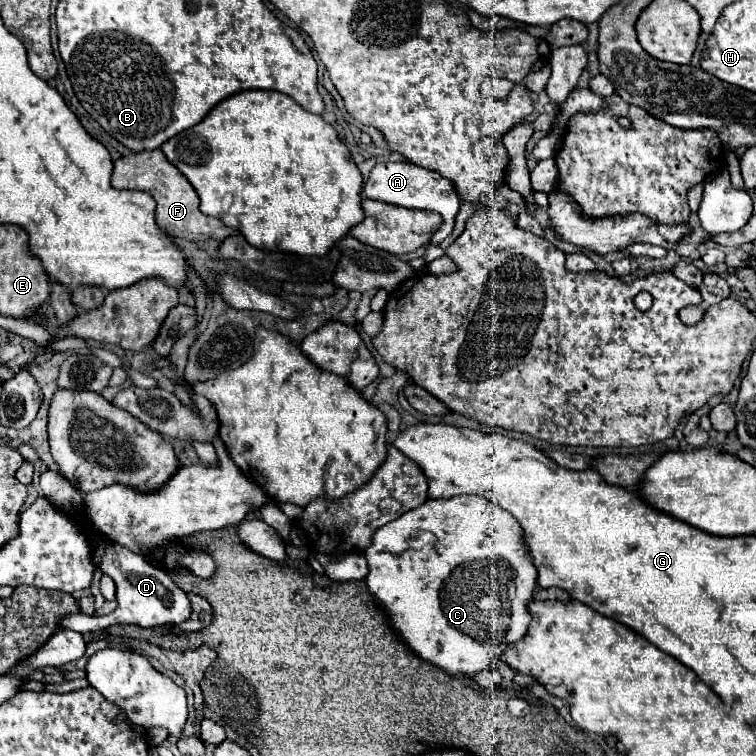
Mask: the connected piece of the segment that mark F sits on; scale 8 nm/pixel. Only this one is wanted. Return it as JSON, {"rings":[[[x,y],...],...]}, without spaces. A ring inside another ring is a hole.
{"rings":[[[161,150],[137,152],[129,156],[121,156],[115,160],[115,168],[111,174],[111,186],[119,190],[143,190],[149,192],[157,202],[157,224],[173,238],[183,240],[207,240],[207,238],[227,238],[233,236],[235,230],[225,226],[219,218],[205,216],[199,210],[199,196],[189,180],[165,158]]]}

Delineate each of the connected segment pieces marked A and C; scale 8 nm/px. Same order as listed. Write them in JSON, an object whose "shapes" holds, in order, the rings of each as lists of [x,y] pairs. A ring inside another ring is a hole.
{"shapes":[[[[409,162],[375,164],[371,174],[369,174],[367,184],[363,186],[363,194],[371,200],[381,200],[381,202],[405,206],[405,208],[431,210],[431,212],[441,214],[443,226],[440,226],[440,229],[433,234],[430,244],[439,244],[451,234],[455,223],[455,214],[459,210],[459,196],[447,178],[443,178],[435,170],[427,170],[427,168],[417,166],[417,164],[409,164]]],[[[481,496],[427,500],[419,508],[389,522],[385,528],[379,528],[365,558],[369,562],[365,582],[381,608],[389,614],[393,628],[421,658],[441,666],[449,674],[475,674],[479,670],[489,670],[493,658],[503,652],[503,646],[521,640],[527,632],[531,622],[527,604],[537,584],[537,568],[525,550],[519,522],[509,512]],[[423,530],[435,534],[437,542],[417,552],[409,550],[407,540],[411,534]]]]}

